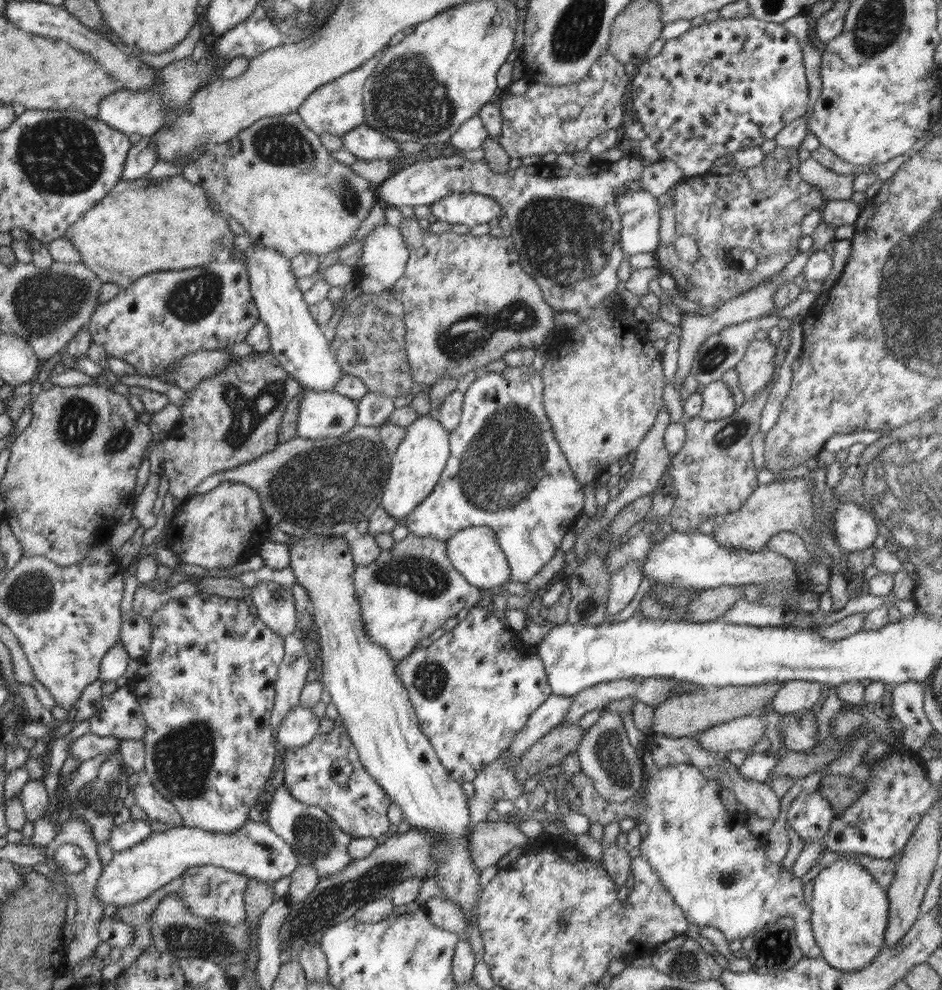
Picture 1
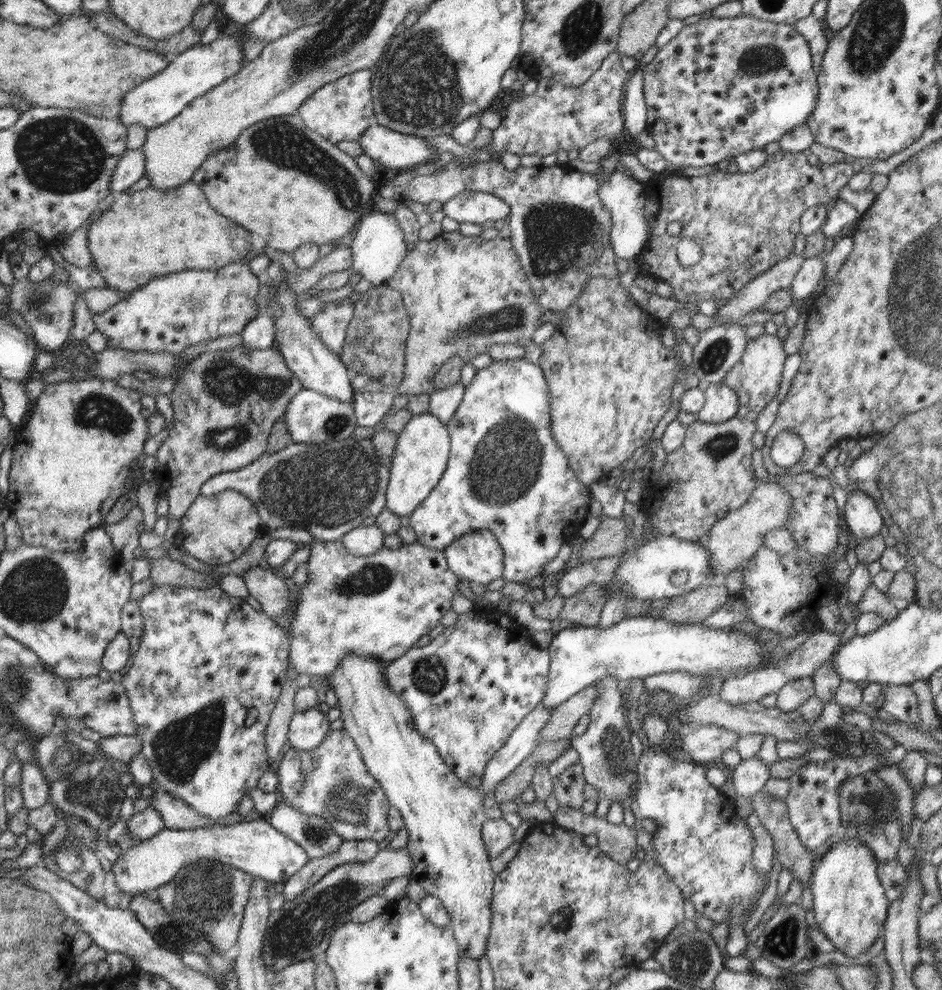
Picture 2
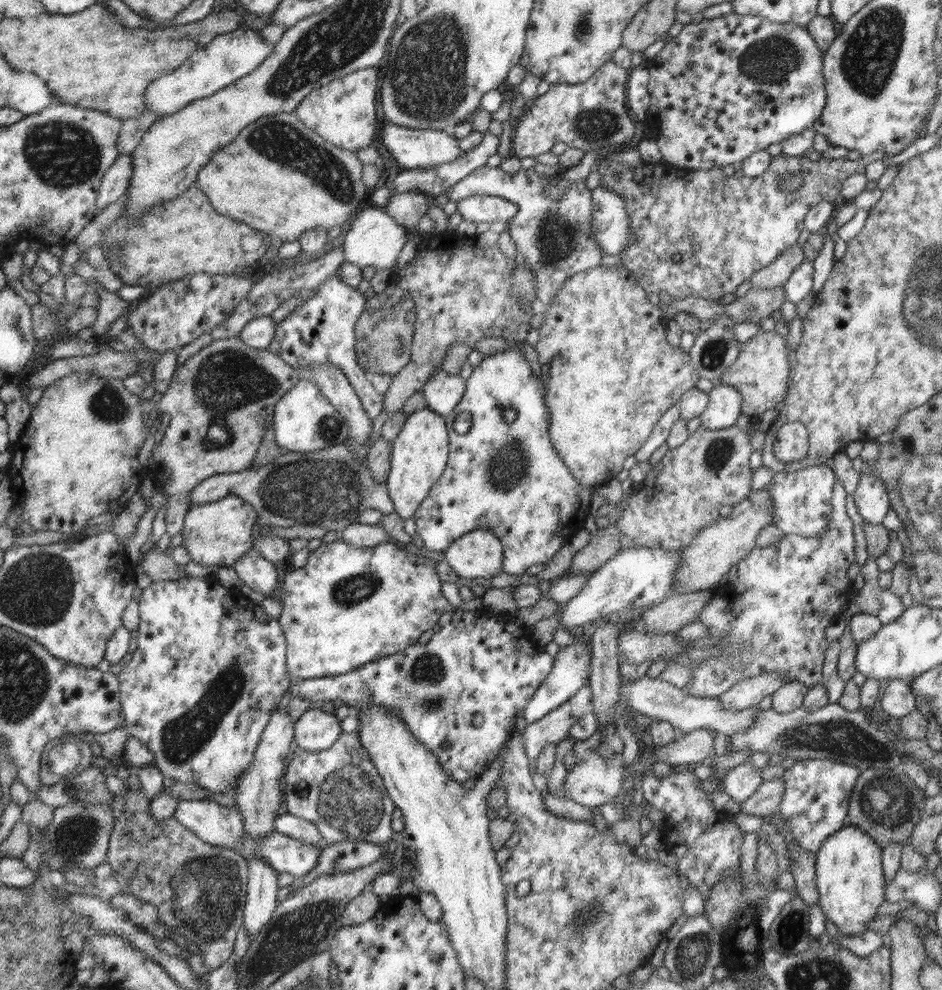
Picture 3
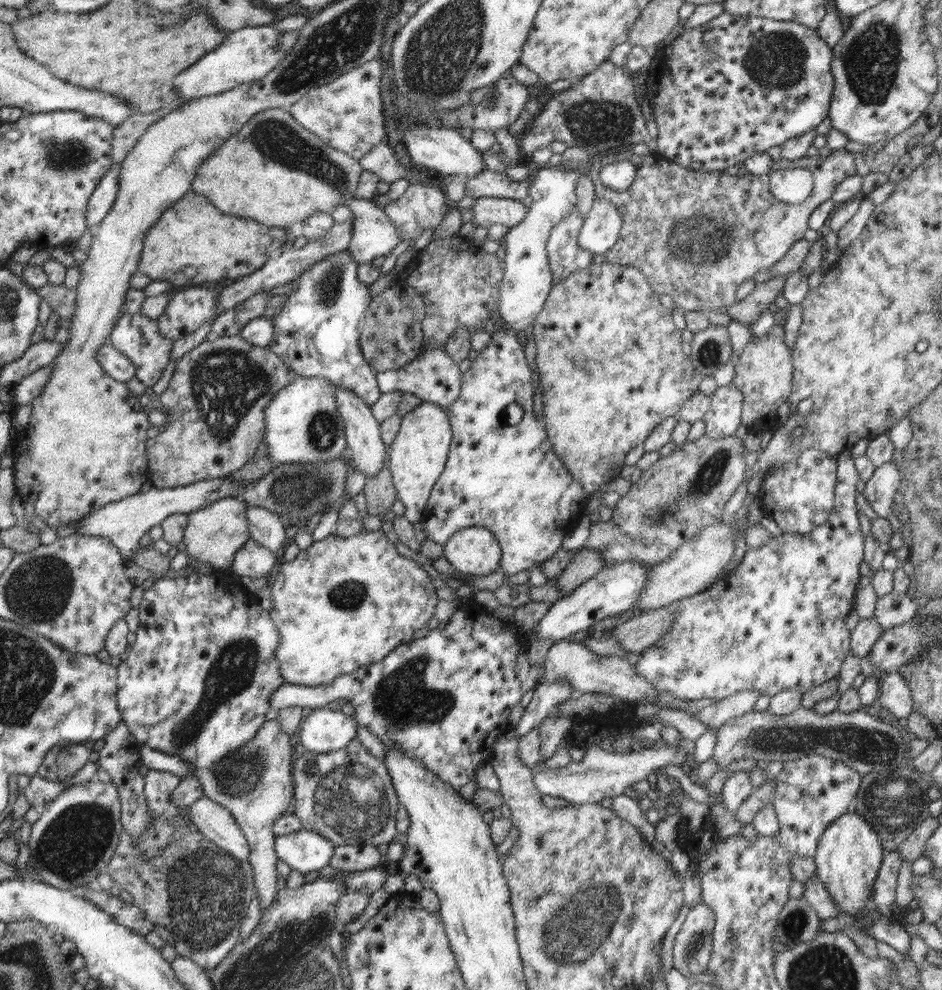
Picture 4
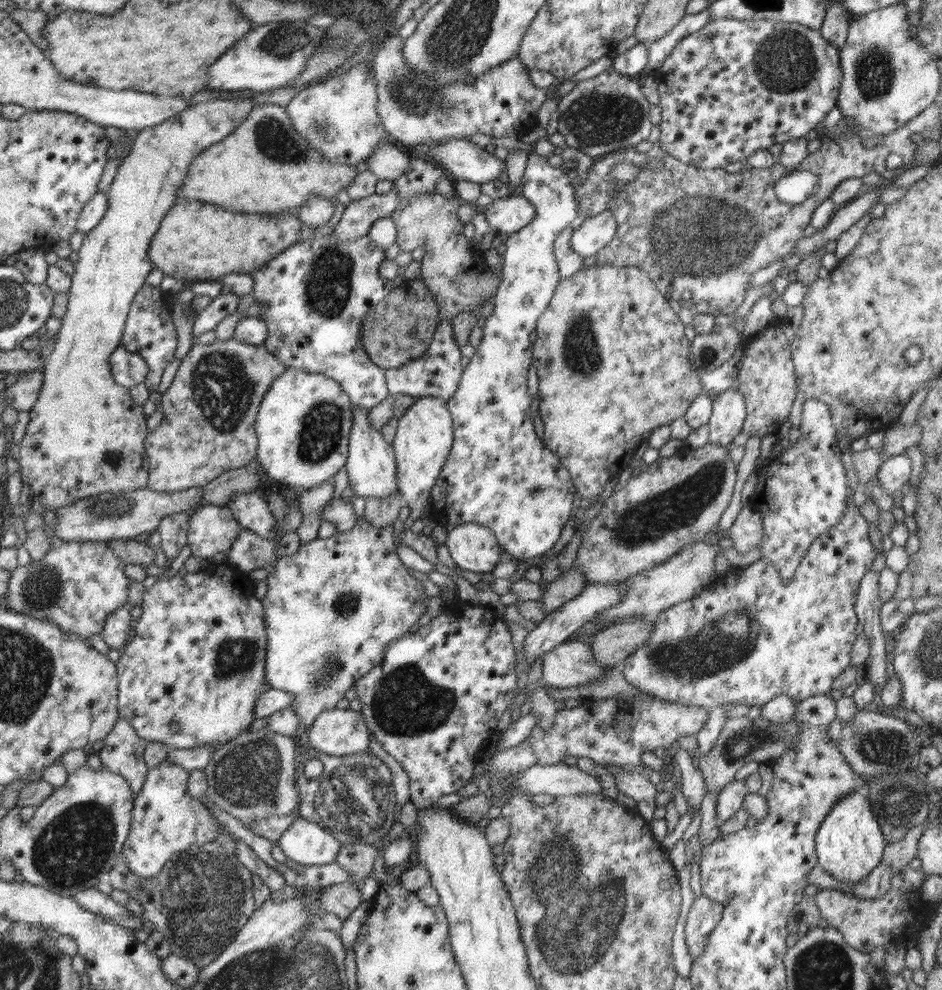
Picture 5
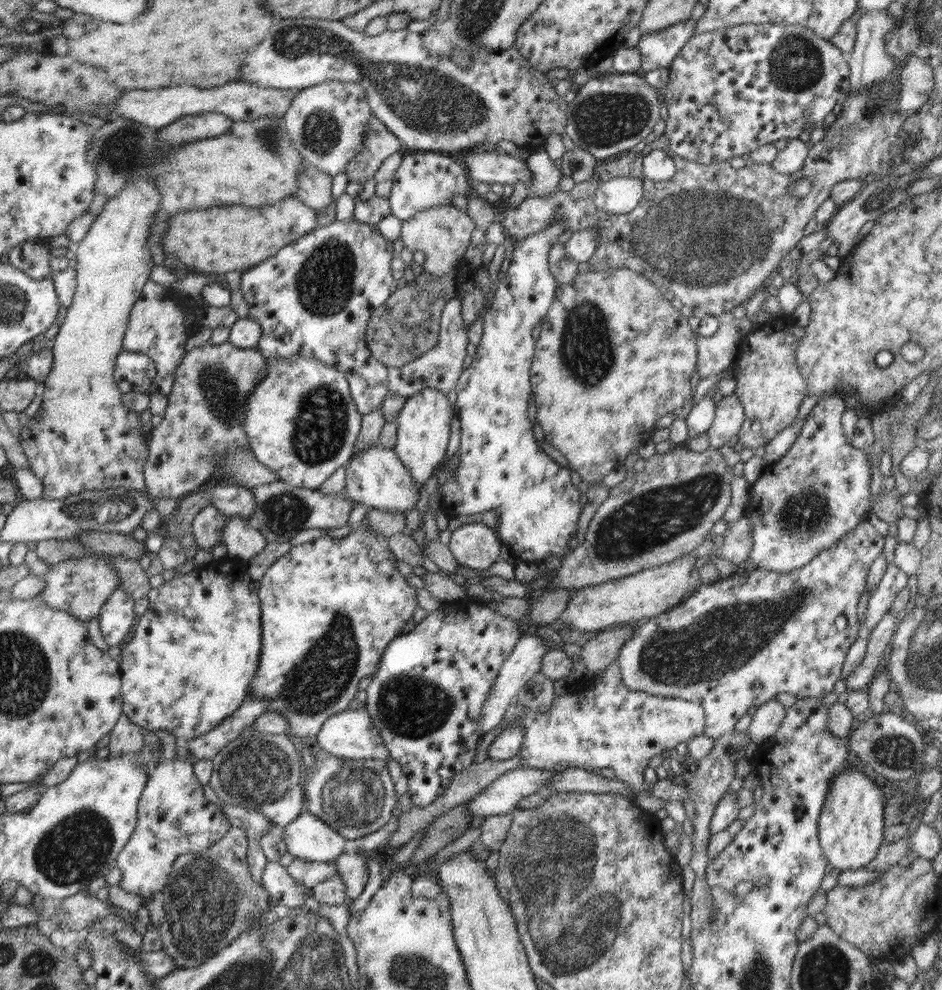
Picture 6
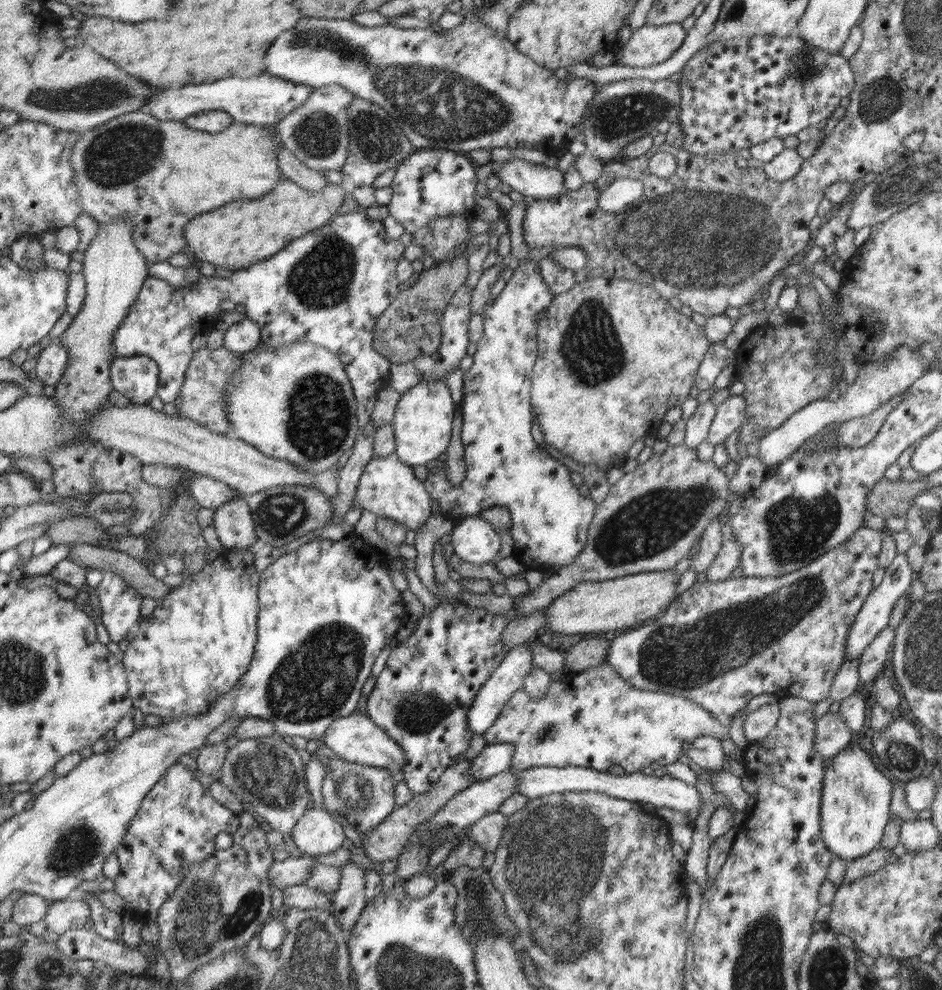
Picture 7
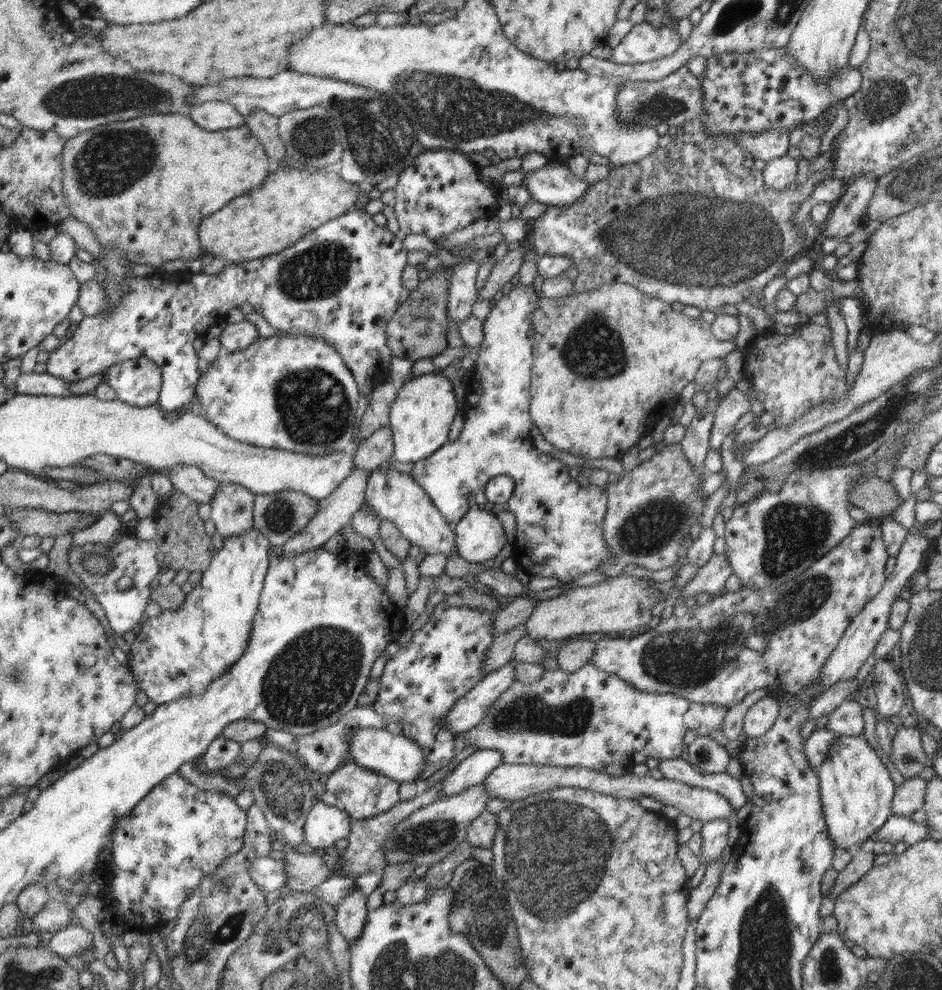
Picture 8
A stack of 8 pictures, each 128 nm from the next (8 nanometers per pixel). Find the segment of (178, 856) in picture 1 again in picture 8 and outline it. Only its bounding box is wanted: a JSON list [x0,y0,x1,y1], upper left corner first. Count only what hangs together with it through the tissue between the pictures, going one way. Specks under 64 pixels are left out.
[304,800,352,848]

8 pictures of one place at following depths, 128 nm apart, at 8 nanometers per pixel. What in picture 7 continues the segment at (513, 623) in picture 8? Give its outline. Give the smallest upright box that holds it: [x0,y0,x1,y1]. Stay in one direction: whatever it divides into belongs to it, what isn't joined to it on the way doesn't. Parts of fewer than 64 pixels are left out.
[513,442,732,617]

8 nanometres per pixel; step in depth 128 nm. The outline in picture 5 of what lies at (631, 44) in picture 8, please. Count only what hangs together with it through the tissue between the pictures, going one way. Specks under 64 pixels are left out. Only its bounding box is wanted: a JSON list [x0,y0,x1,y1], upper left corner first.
[648,9,711,71]

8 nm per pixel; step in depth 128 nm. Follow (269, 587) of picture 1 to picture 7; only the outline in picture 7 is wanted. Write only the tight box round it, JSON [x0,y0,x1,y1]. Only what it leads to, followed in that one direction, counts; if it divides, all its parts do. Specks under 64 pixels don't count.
[213,494,259,551]

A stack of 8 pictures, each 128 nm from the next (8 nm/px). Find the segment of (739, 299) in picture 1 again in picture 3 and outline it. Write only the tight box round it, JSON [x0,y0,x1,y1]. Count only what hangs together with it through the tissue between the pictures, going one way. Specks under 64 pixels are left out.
[749,244,805,288]

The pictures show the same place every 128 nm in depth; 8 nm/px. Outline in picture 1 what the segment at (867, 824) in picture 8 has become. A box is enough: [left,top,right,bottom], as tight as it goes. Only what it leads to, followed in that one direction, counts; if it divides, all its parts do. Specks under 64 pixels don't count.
[810,856,889,972]

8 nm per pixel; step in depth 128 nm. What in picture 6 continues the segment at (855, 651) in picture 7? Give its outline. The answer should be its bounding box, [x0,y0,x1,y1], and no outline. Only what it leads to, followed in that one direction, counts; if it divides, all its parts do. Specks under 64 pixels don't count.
[860,563,909,632]

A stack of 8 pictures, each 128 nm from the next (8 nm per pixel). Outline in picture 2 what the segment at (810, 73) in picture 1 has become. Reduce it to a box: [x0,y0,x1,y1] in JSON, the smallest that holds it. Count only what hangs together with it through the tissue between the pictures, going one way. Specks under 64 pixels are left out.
[793,15,829,72]

